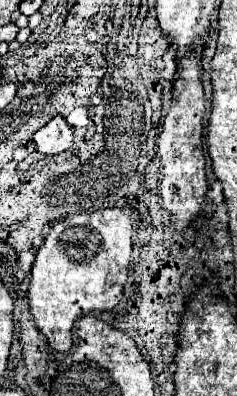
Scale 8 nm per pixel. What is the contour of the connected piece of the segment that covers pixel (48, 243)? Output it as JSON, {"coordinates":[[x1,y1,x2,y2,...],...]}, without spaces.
{"coordinates":[[118,208,68,216,66,220,60,220,50,228,32,264,28,300,30,300,30,312,34,316,36,326,48,338,54,350,68,352,72,348,72,326,76,318,92,310,100,310,100,312,112,310,122,300,122,288,126,284,130,252,132,252,130,236,132,236,130,218]]}

